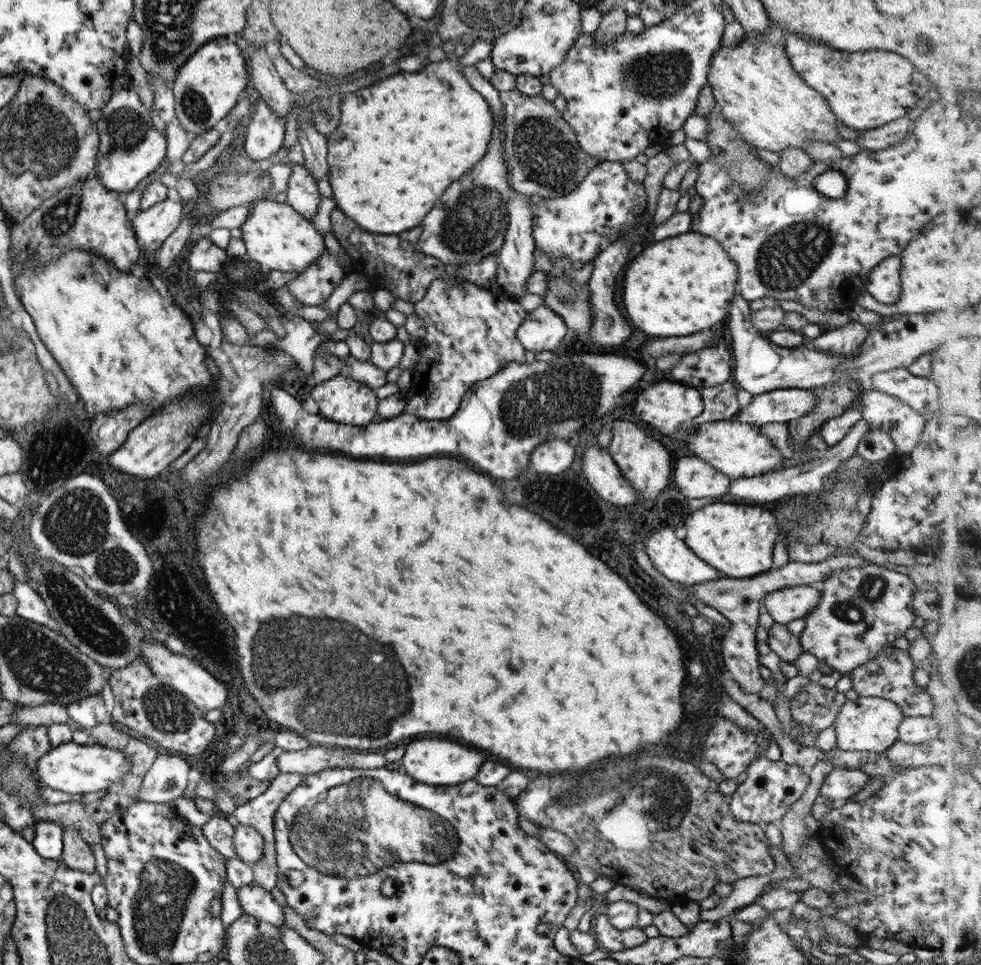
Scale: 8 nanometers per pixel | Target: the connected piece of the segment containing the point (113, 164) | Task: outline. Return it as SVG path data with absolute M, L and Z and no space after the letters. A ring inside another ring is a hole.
M129 84L124 89L115 90L113 98L109 98L107 106L101 110L101 116L95 122L98 134L95 171L107 190L127 193L162 164L166 139L151 122L150 114Z

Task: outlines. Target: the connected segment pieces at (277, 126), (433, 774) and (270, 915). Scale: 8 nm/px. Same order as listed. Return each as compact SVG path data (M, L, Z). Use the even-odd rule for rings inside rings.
M257 95L253 104L253 114L247 125L243 144L245 155L253 161L270 157L282 148L284 118L277 117L267 102Z
M415 740L407 744L400 762L403 770L417 782L429 786L453 786L474 778L483 764L483 754L445 740Z
M251 882L236 890L236 898L243 913L276 927L284 926L282 908L277 905L268 890Z

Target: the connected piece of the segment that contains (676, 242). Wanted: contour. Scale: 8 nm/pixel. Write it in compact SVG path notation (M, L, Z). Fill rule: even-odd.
M688 232L678 234L655 242L649 248L645 248L633 262L631 268L623 274L623 308L627 320L641 332L651 336L687 336L693 330L707 330L713 324L719 324L727 316L727 306L735 296L735 282L737 282L737 270L735 263L729 260L725 250L714 238Z

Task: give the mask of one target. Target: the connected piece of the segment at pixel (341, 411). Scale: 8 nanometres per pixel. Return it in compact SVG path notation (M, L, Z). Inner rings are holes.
M341 375L315 384L310 397L323 418L339 424L363 426L376 416L374 389Z

